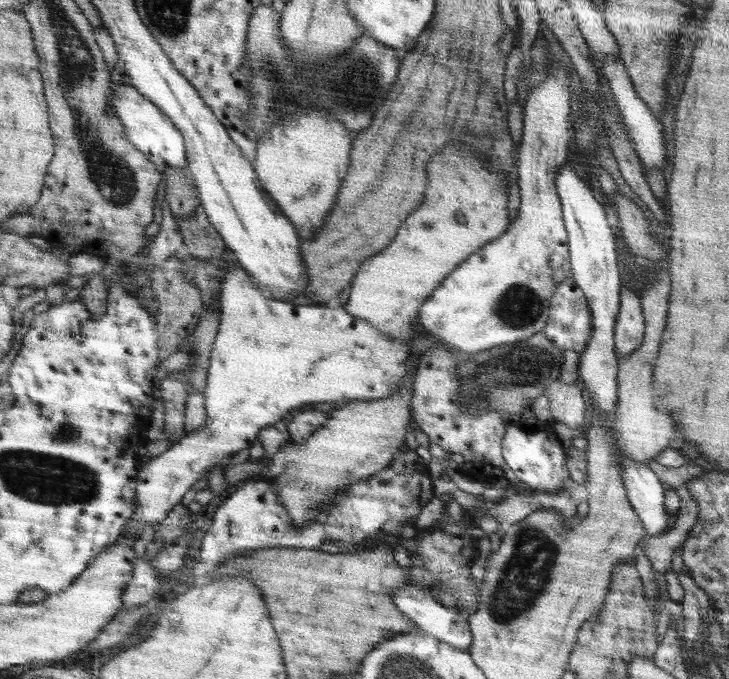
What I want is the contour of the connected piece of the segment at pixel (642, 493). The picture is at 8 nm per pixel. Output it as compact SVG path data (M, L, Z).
M623 458L622 479L633 508L640 515L645 534L655 537L672 528L673 519L666 507L666 492L656 473L646 465Z

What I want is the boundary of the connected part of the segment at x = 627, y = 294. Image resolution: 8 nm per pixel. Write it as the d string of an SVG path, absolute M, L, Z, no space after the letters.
M628 275L615 326L615 352L619 360L622 360L622 356L631 355L643 343L645 335L645 317L643 308L640 308L640 298L628 290L627 284Z

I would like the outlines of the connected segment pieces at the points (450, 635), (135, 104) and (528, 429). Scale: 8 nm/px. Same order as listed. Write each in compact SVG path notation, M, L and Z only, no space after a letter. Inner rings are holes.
M414 586L396 590L392 596L396 596L396 604L416 620L416 627L424 633L464 651L472 646L472 631L461 609L446 608Z
M122 77L115 84L114 98L110 100L111 108L115 109L127 128L127 136L140 152L150 160L156 168L163 171L166 167L186 169L188 164L187 142L183 132L175 125L166 113L156 104L152 104L138 89L128 84Z
M519 421L508 422L508 436L502 440L503 459L508 460L508 468L516 474L517 482L524 482L532 489L546 492L567 490L562 483L569 477L566 467L566 448L553 432L553 426L537 423L526 426Z

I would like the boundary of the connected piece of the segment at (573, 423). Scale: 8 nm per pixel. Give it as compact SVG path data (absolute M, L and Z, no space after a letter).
M554 381L544 388L543 395L550 401L550 412L555 421L563 422L570 428L587 426L589 404L584 401L583 384L566 384Z

